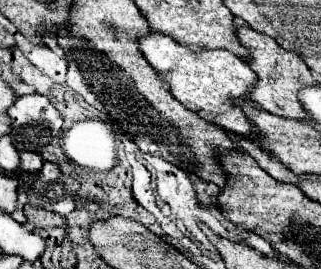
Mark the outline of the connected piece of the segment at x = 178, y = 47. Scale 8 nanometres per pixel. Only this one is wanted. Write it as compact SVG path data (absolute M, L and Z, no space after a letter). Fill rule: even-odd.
M150 32L148 36L142 36L136 40L140 52L148 60L148 64L154 68L154 72L168 84L170 94L182 102L188 110L196 112L206 122L212 122L224 130L232 130L240 136L252 136L252 126L246 120L244 112L234 106L230 100L240 98L246 100L248 86L256 82L256 74L250 70L246 60L238 58L236 54L228 50L208 50L200 48L196 52L190 52L182 44L178 44L174 38Z

